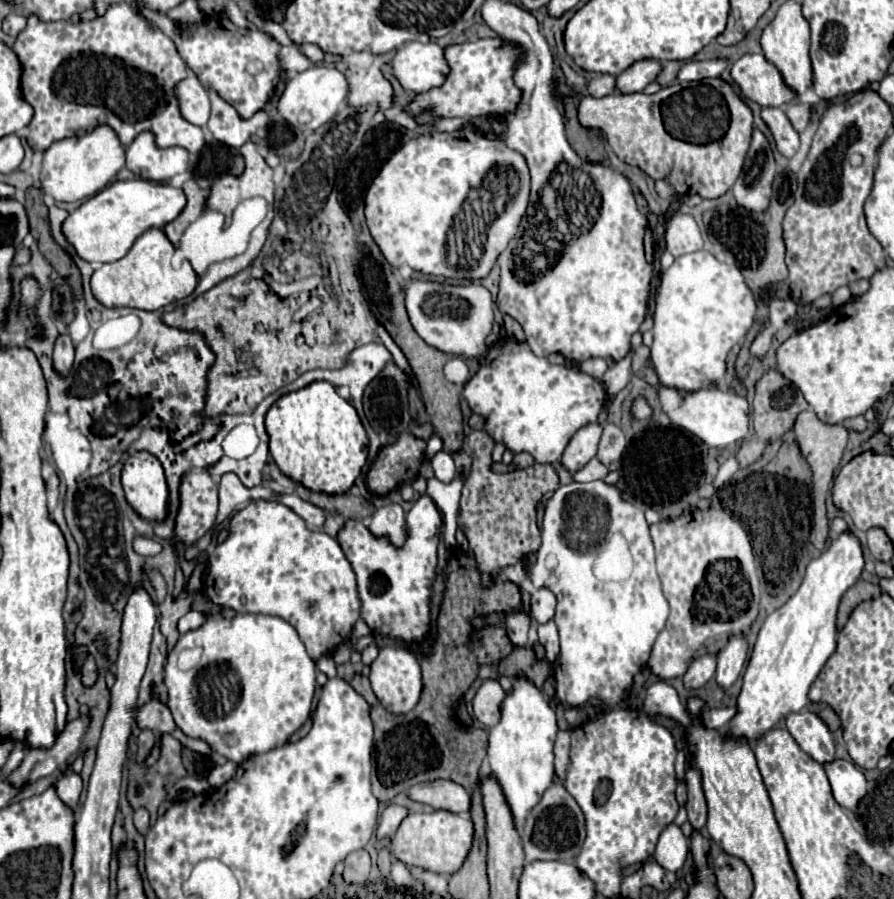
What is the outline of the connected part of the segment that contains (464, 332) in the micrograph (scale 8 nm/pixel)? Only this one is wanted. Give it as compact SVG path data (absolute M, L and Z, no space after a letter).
M412 280L406 288L406 310L414 330L420 338L448 354L458 356L482 356L486 354L484 338L492 330L492 296L482 284L448 286L428 280Z

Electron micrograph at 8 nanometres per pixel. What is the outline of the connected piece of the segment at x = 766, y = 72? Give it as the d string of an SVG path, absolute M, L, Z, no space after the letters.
M746 54L730 70L742 94L762 108L784 106L796 98L796 92L784 82L780 70L764 54Z

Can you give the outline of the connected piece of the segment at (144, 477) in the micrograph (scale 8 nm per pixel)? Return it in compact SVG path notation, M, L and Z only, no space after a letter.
M134 452L122 468L122 486L130 508L146 522L160 524L166 520L168 484L160 460L148 452Z

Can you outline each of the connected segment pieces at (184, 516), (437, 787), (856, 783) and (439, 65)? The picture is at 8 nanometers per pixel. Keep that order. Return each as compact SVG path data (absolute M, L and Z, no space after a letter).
M190 470L180 484L180 510L176 516L176 540L194 544L214 524L218 512L218 488L206 470Z
M434 780L434 782L422 782L420 786L412 786L408 790L408 796L416 802L430 804L436 810L448 810L448 812L470 812L472 798L470 794L456 782L450 780Z
M836 758L832 762L824 762L822 766L830 780L836 802L848 810L854 810L858 806L860 798L866 794L864 772L858 770L852 762L840 760L840 758Z
M436 42L404 44L392 60L392 70L402 88L412 94L424 94L432 88L440 88L450 74L444 48Z

